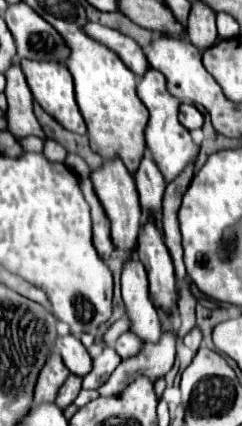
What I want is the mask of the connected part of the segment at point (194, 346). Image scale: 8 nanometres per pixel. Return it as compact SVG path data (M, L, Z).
M192 328L192 330L184 336L184 344L186 344L192 352L198 350L200 342L202 342L202 330L200 330L200 328Z

